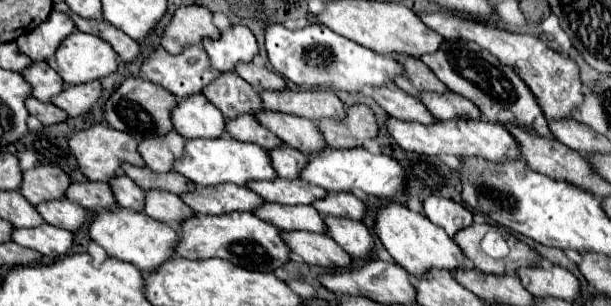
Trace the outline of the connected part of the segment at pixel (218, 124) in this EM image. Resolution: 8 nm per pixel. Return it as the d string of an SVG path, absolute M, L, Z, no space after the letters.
M204 95L178 101L172 111L172 123L186 139L218 139L226 133L226 117Z

